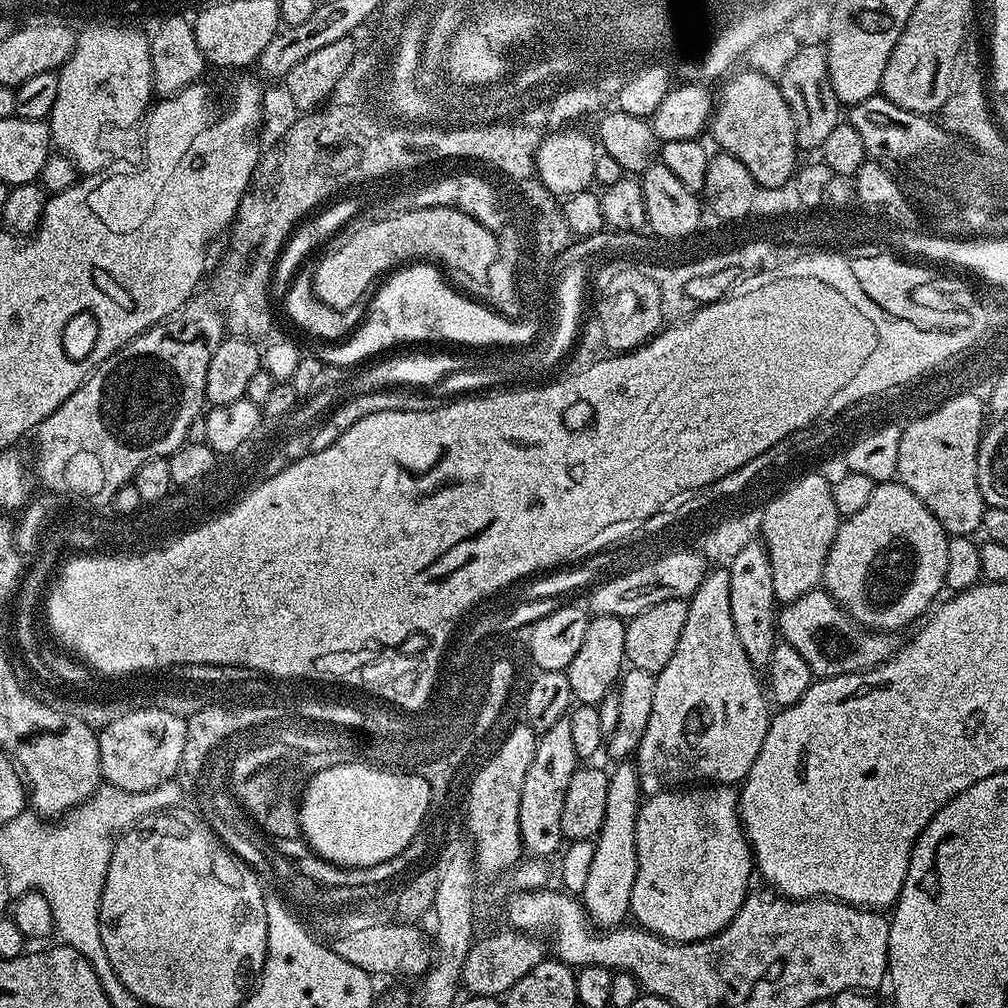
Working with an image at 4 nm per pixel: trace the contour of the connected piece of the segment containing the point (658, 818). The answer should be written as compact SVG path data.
M680 786L649 796L640 804L636 819L636 877L630 894L630 916L639 927L673 944L718 936L738 914L750 891L752 876L754 880L752 845L744 837L735 787Z

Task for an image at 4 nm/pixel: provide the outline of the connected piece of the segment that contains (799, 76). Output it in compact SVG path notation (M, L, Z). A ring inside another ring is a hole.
M799 45L794 58L782 70L778 83L782 98L790 108L790 118L794 120L797 145L801 149L823 149L830 130L834 130L834 126L842 120L842 105L828 81L828 53L825 45Z

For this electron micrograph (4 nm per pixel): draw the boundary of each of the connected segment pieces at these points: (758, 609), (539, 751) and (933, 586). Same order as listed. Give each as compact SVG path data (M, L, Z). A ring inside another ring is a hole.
M759 539L750 540L735 555L727 570L730 574L730 618L734 618L734 634L738 634L738 642L742 642L742 650L746 650L746 658L750 658L752 667L757 670L767 669L771 652L778 643L778 601L774 594L774 578L770 574L770 558L763 543Z
M567 718L554 722L550 730L539 733L534 762L530 762L530 770L526 770L526 782L522 782L522 802L518 806L520 842L529 857L555 857L561 851L562 802L566 798L566 786L570 786L570 778L574 778L577 767L573 733Z
M877 483L870 502L836 531L824 563L823 587L861 628L899 633L937 603L936 595L942 592L946 578L949 539L938 518L905 484Z

